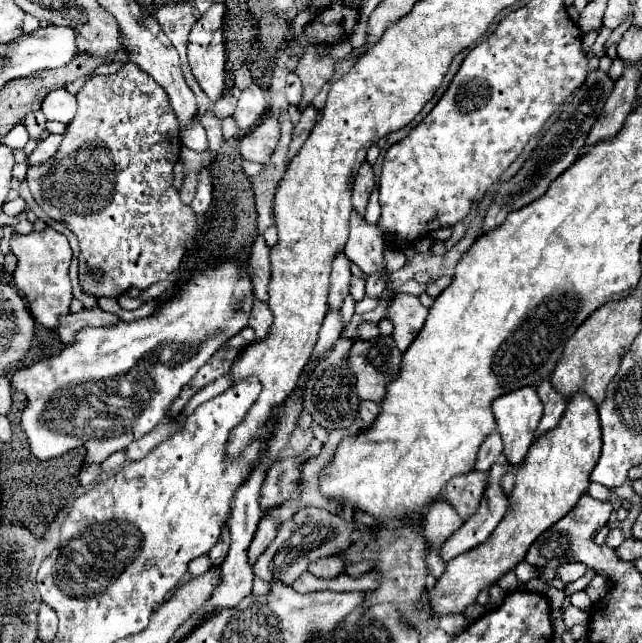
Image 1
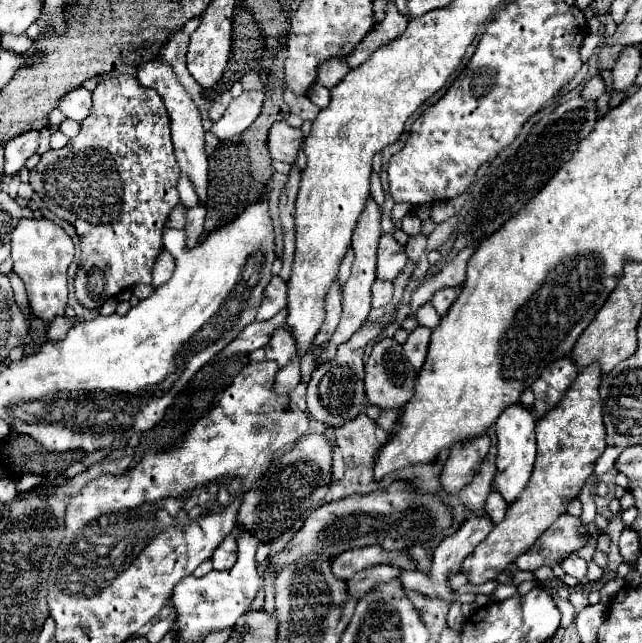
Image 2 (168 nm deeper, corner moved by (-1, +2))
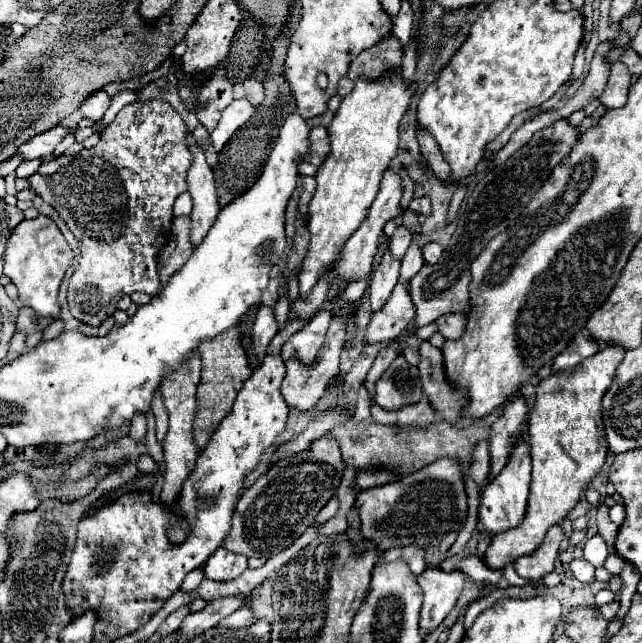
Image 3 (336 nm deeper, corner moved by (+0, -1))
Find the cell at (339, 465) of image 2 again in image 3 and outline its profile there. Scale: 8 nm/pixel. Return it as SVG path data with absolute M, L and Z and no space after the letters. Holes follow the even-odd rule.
M333 497L330 501L322 508L318 516L316 516L315 523L317 525L323 524L331 519L339 509L339 500L337 497Z

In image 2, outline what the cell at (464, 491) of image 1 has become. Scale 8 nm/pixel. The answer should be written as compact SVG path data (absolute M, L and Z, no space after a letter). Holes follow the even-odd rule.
M491 435L491 449L487 453L487 459L481 463L481 469L479 473L475 475L475 479L459 493L461 501L471 509L481 509L485 505L485 499L487 495L491 493L491 487L493 487L493 477L495 477L495 455L497 455L497 437Z

